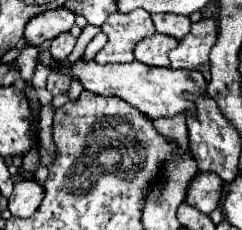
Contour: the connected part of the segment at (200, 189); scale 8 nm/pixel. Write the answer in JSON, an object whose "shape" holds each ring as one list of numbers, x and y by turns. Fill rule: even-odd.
{"shape":[[196,174,194,180,188,186,188,196,192,198,192,206,198,208,204,214,210,214,212,210,218,208,220,200,222,200,222,190,224,190,224,182,222,178,218,178,218,174]]}

